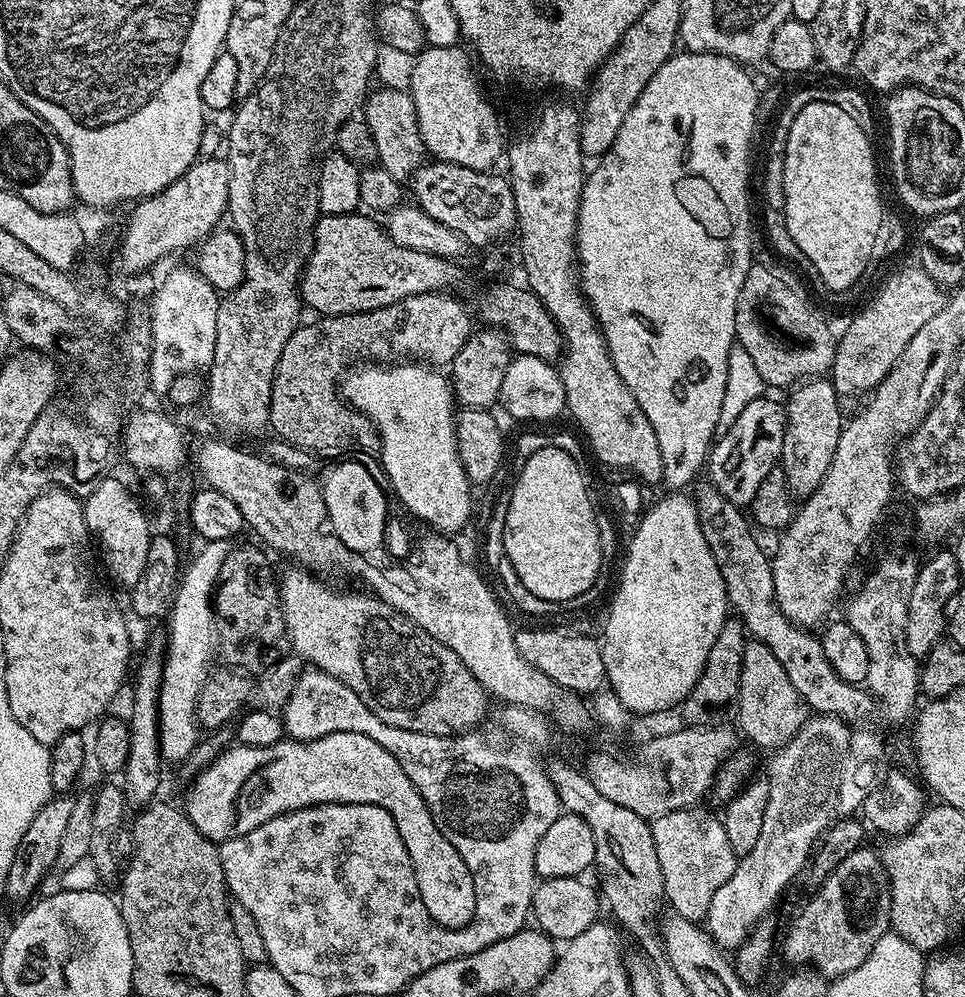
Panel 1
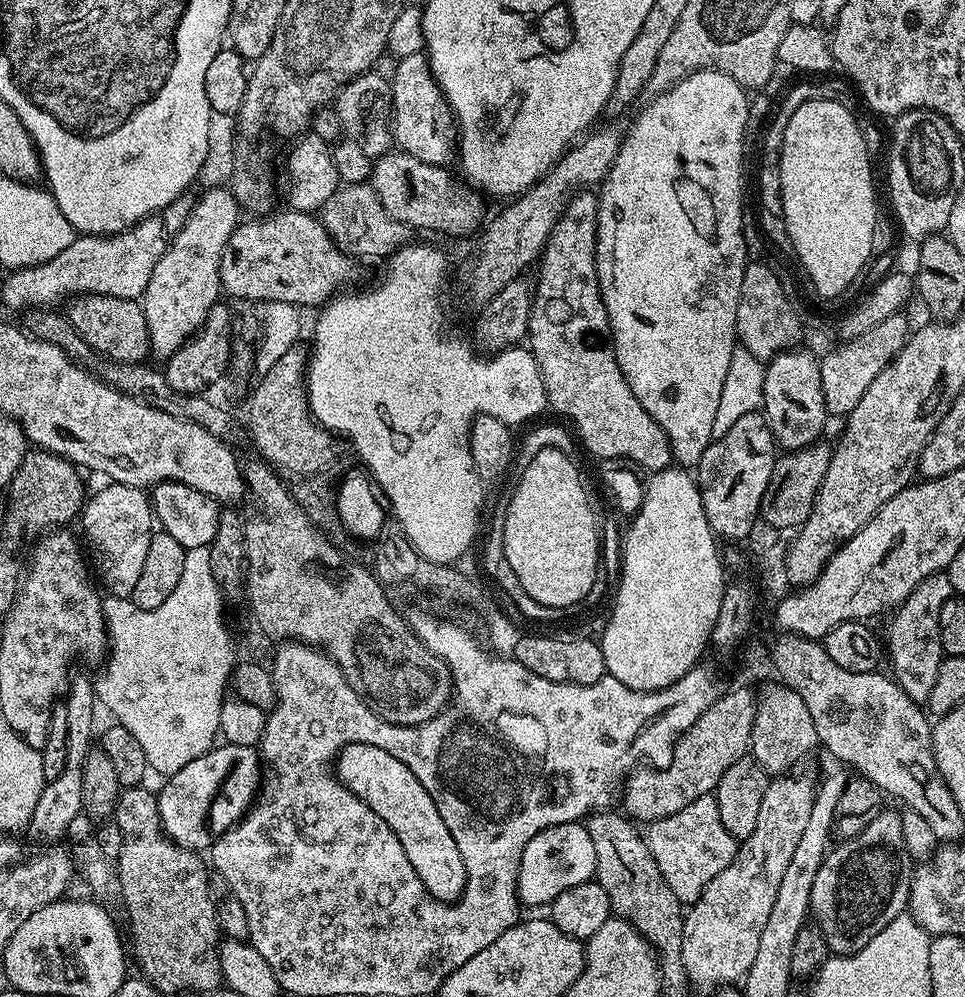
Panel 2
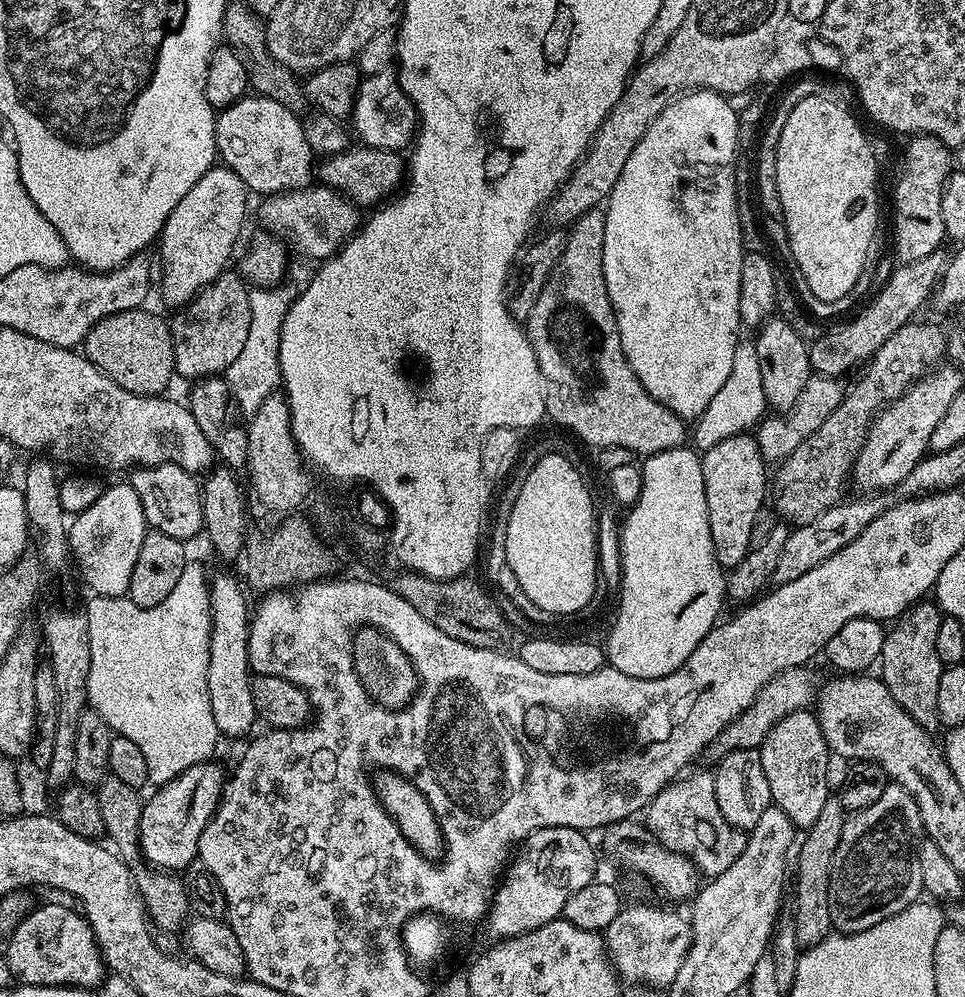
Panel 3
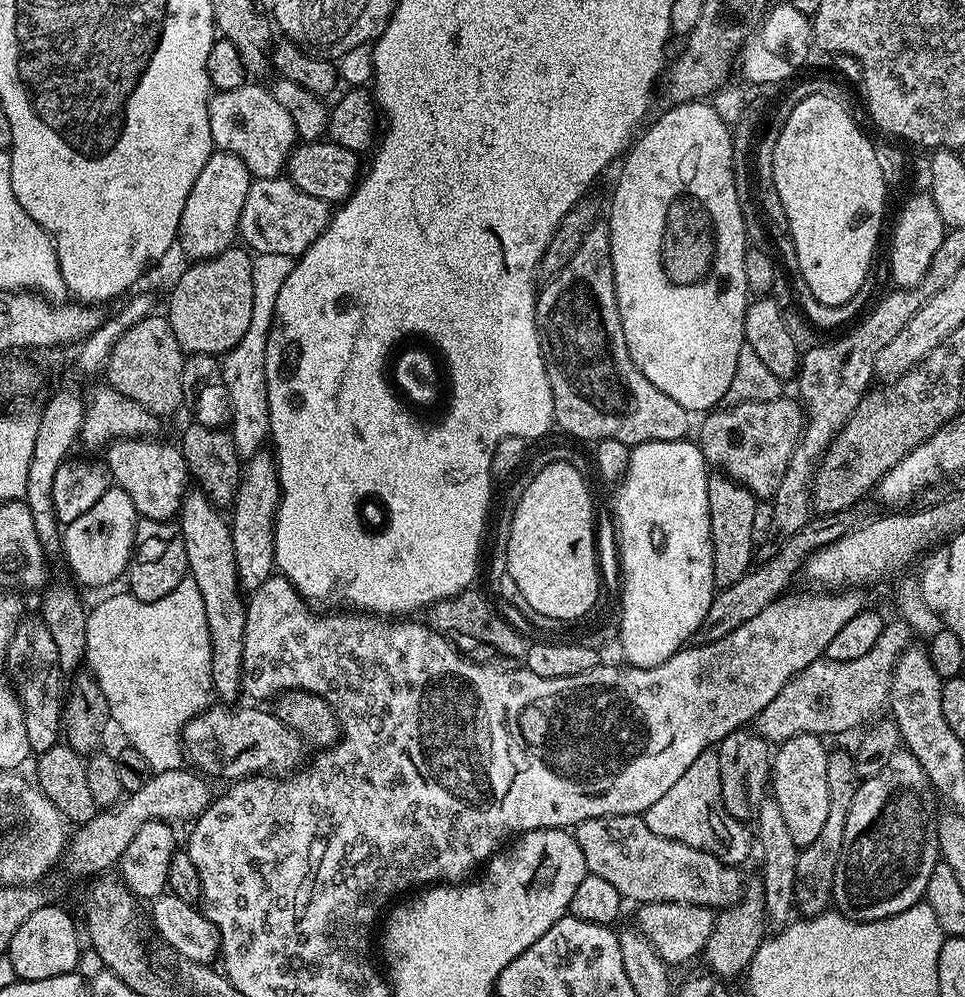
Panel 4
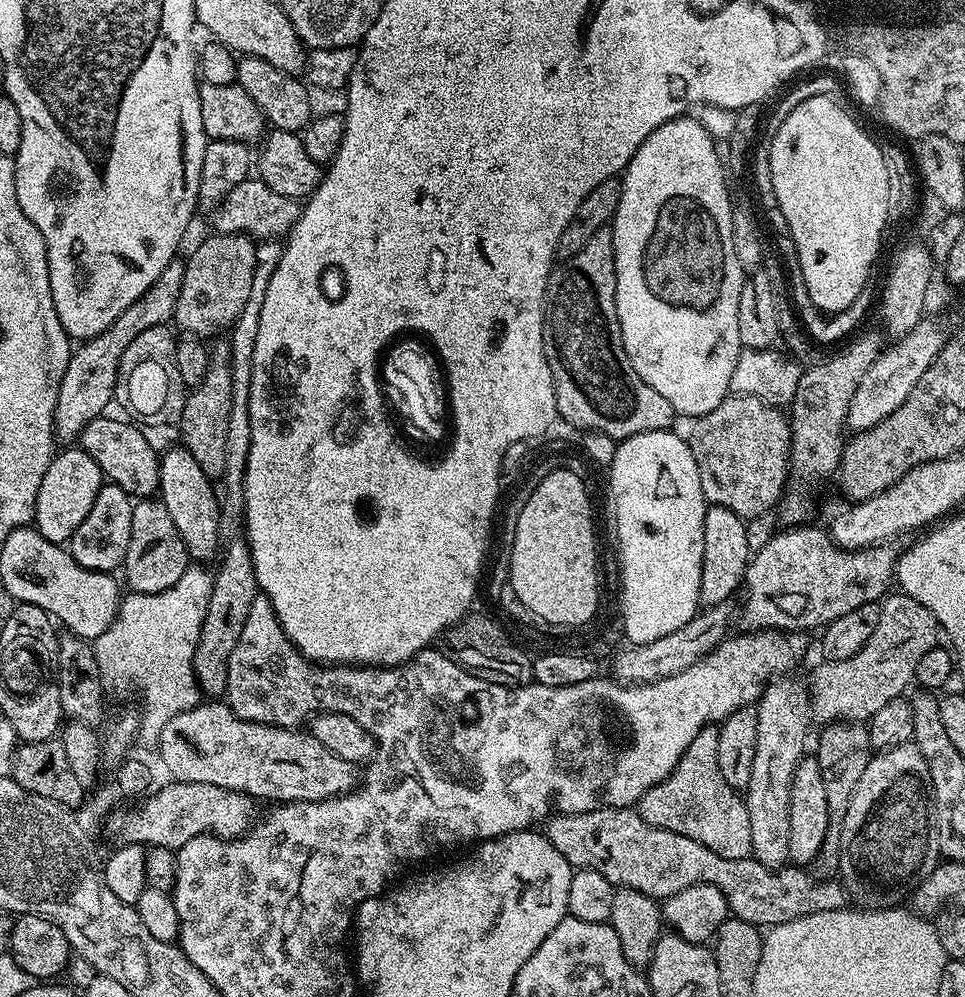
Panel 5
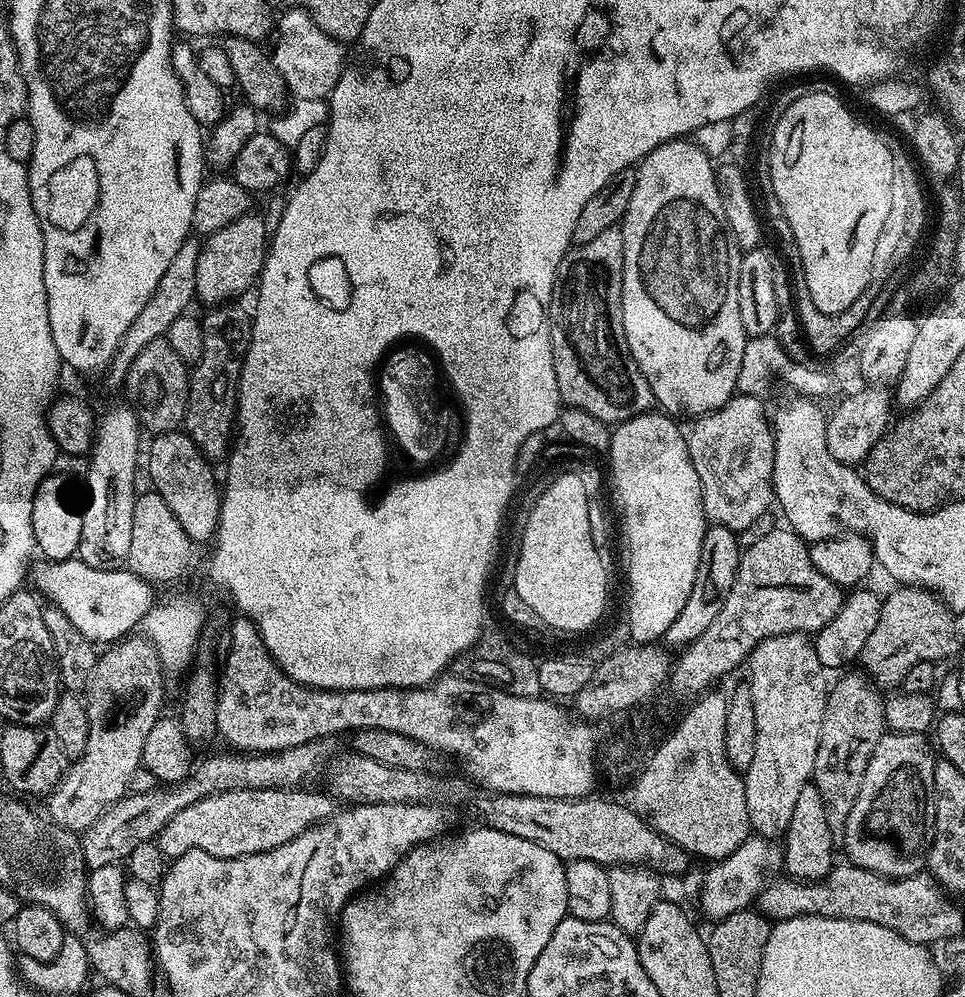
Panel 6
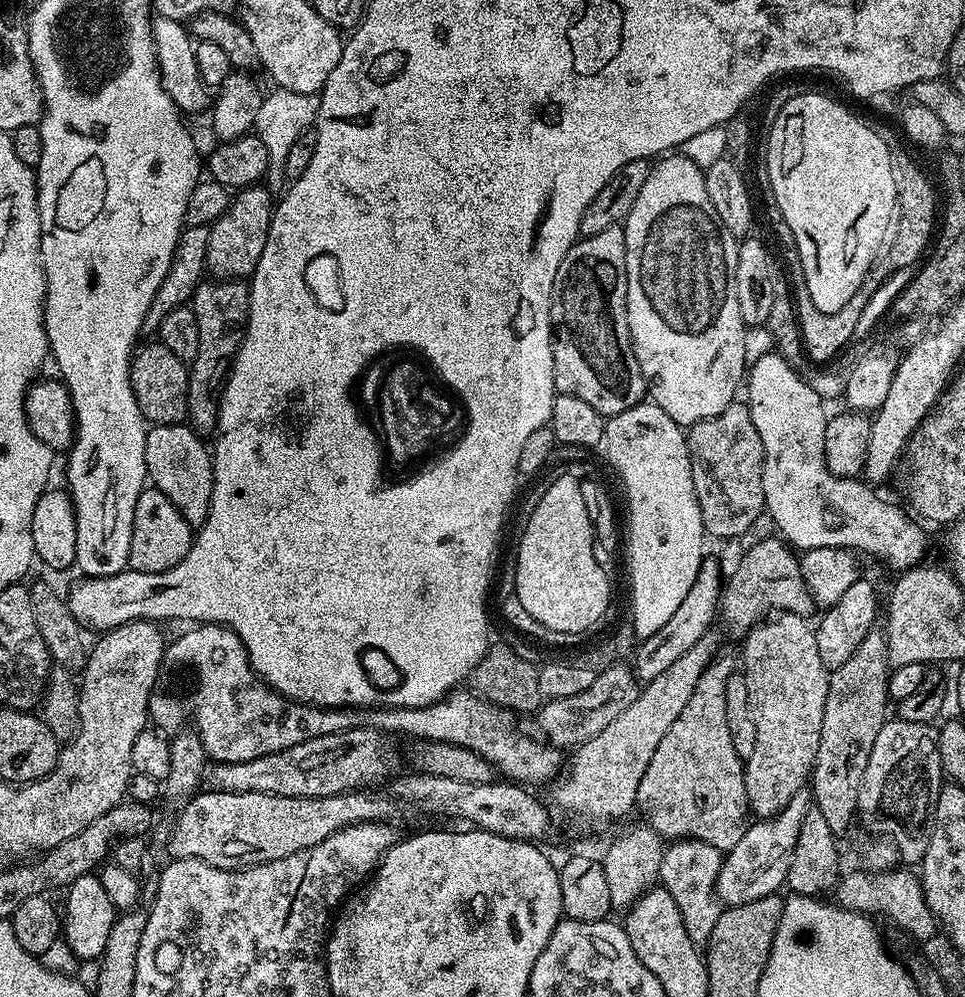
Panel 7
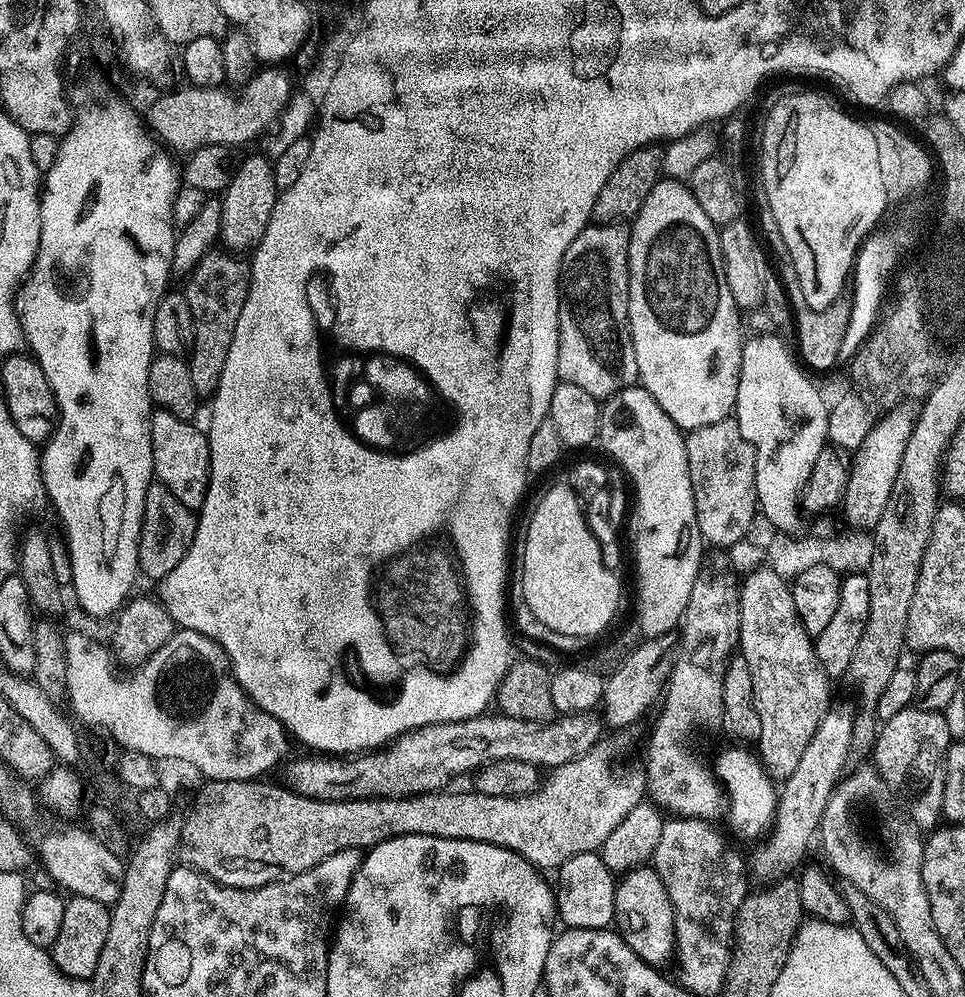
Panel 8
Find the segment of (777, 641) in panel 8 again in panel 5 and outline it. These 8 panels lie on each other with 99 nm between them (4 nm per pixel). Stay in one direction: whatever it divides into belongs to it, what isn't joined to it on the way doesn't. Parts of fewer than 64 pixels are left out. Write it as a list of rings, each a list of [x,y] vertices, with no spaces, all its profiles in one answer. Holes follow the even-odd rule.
[[[777,678],[760,695],[755,705],[758,714],[758,746],[754,750],[754,770],[746,789],[750,814],[752,856],[767,868],[782,868],[790,854],[790,786],[794,770],[805,759],[804,739],[810,721],[810,692],[800,680]]]

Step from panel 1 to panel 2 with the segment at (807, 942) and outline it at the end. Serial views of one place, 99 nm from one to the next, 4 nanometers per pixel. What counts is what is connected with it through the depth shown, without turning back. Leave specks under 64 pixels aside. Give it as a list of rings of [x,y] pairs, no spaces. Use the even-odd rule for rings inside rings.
[[[881,810],[862,830],[862,834],[851,836],[849,840],[837,843],[824,857],[822,866],[818,866],[818,874],[814,877],[814,890],[810,890],[810,916],[816,927],[822,930],[822,938],[826,938],[826,946],[829,953],[838,956],[852,956],[882,926],[894,922],[907,909],[908,895],[912,885],[914,875],[914,860],[908,855],[908,847],[902,838],[902,822],[900,821],[900,812],[887,812]]]

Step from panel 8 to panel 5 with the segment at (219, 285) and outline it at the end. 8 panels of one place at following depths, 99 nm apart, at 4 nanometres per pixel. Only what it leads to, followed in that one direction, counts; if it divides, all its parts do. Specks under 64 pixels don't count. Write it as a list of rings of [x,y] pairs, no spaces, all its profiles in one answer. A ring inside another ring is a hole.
[[[224,338],[211,345],[206,378],[185,395],[184,409],[178,421],[179,443],[194,454],[194,462],[198,462],[204,473],[213,478],[223,476],[226,470],[226,432],[231,412],[231,348]]]

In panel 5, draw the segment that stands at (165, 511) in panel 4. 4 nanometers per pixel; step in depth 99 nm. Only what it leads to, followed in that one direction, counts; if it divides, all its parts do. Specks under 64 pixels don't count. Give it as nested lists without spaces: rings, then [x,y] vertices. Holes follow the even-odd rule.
[[[105,414],[90,421],[80,432],[78,437],[79,447],[82,448],[86,454],[94,458],[94,461],[101,467],[105,477],[107,477],[111,483],[117,484],[123,492],[128,493],[129,497],[155,497],[160,486],[160,456],[158,452],[152,449],[151,442],[139,432],[141,429],[137,427],[135,423],[132,423],[133,425],[127,424],[124,420],[111,420],[110,417],[111,415]]]

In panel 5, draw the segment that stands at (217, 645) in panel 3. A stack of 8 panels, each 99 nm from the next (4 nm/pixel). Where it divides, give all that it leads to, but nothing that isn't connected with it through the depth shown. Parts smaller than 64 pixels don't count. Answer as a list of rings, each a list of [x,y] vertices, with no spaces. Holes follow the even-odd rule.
[[[183,446],[175,447],[160,456],[158,498],[170,513],[170,519],[174,521],[178,534],[182,534],[182,542],[186,542],[189,561],[215,561],[222,548],[222,539],[218,532],[219,508],[215,501],[213,477],[204,473],[198,462],[194,462],[194,454],[190,454],[190,450]]]

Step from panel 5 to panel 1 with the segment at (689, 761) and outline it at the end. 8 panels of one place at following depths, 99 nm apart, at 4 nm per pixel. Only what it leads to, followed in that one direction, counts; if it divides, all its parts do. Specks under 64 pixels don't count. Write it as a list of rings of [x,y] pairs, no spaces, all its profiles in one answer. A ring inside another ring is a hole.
[[[681,810],[662,814],[651,821],[654,834],[654,850],[658,850],[658,866],[662,866],[662,882],[664,883],[664,900],[671,911],[677,912],[682,918],[704,922],[708,919],[710,902],[714,899],[714,890],[719,890],[730,874],[734,874],[738,857],[730,846],[730,838],[726,838],[726,830],[719,819],[707,816],[700,810]]]

